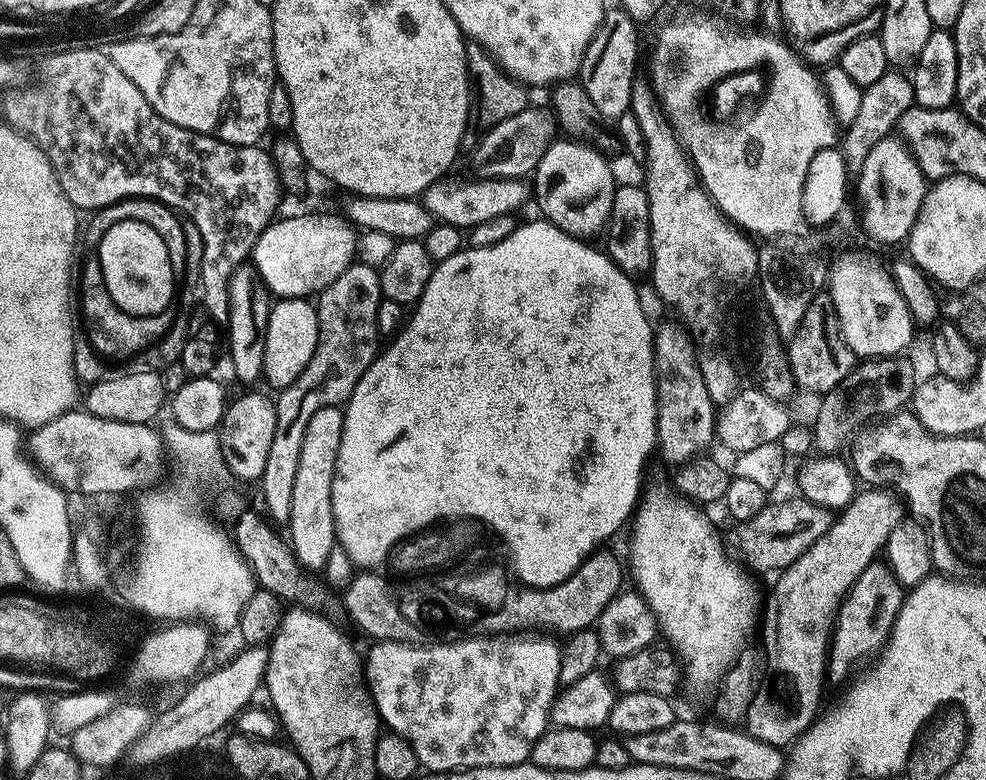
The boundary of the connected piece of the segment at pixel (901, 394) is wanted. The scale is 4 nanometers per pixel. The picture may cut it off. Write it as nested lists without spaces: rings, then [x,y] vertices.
[[[897,354],[894,356],[878,356],[875,358],[864,358],[853,367],[850,374],[846,374],[846,378],[838,388],[823,393],[820,409],[816,412],[816,424],[814,423],[814,431],[816,434],[815,449],[822,454],[836,454],[841,450],[840,443],[847,441],[850,434],[844,430],[844,420],[840,420],[844,416],[844,412],[840,412],[840,408],[844,408],[844,404],[849,404],[848,400],[844,400],[844,396],[840,396],[840,388],[842,390],[851,389],[852,392],[860,392],[860,388],[864,388],[864,392],[876,392],[876,396],[880,396],[880,411],[882,414],[892,414],[897,410],[903,409],[905,405],[911,401],[912,396],[916,392],[918,383],[918,375],[916,376],[916,368],[907,360],[907,355]]]

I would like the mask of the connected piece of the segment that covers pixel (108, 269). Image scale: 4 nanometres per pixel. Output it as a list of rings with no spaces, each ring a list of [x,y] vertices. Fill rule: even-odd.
[[[123,220],[102,238],[98,245],[102,274],[108,282],[112,299],[123,311],[131,314],[164,312],[173,307],[170,254],[165,250],[161,236],[151,226],[136,220]]]

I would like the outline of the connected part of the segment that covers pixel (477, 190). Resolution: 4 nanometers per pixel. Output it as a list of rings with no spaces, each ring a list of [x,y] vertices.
[[[485,176],[476,180],[448,180],[433,182],[422,194],[422,203],[430,214],[442,224],[453,224],[461,230],[471,230],[476,224],[490,218],[519,213],[519,208],[530,200],[530,188],[523,179],[506,176]]]

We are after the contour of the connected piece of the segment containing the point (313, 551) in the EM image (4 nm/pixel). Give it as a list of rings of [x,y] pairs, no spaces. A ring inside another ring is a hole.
[[[326,406],[306,422],[306,434],[302,434],[302,454],[298,457],[298,474],[294,478],[294,498],[290,502],[290,518],[286,528],[292,535],[290,548],[296,551],[296,560],[304,568],[324,568],[330,558],[331,548],[338,544],[336,523],[332,513],[332,483],[338,462],[338,446],[342,446],[342,426],[344,409],[340,406]]]

